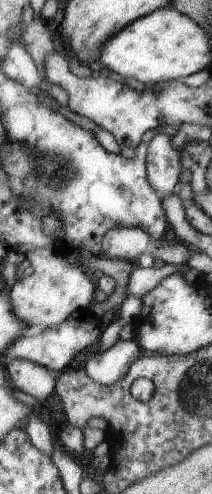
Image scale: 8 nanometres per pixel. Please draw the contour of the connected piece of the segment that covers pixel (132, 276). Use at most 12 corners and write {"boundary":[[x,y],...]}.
{"boundary":[[163,264],[162,267],[134,266],[128,275],[126,295],[141,299],[165,276],[189,269]]}

